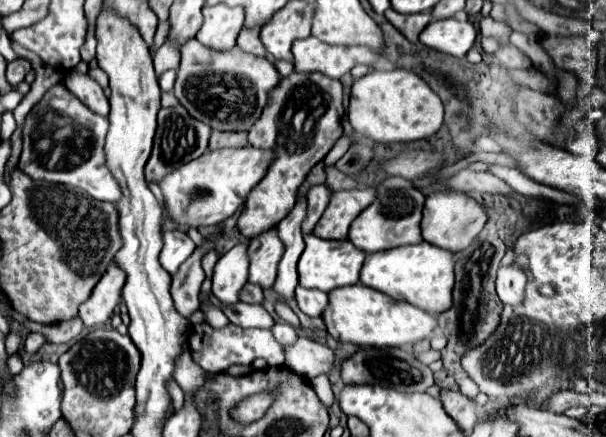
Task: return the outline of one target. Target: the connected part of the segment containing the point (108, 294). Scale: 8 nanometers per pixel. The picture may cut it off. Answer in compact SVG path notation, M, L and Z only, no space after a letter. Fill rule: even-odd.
M110 263L108 271L94 287L90 299L80 305L78 317L82 319L84 327L104 325L112 317L114 307L120 301L122 285L124 285L124 271L118 269L116 263Z

